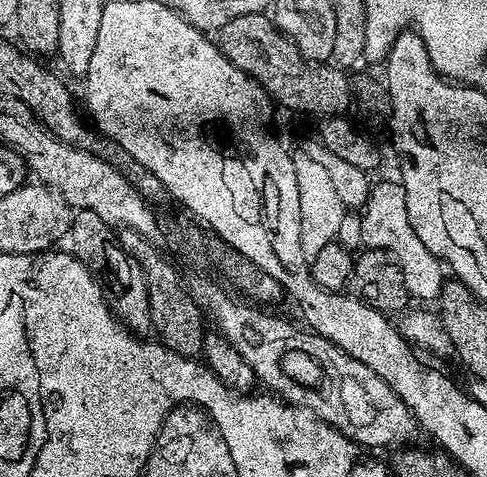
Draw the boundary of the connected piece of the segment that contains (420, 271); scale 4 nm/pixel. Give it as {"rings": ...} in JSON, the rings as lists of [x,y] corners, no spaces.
{"rings":[[[400,181],[381,182],[369,191],[363,209],[360,211],[362,220],[362,247],[371,250],[383,250],[398,266],[402,273],[403,284],[410,299],[436,299],[441,292],[441,286],[447,280],[447,270],[440,258],[437,258],[415,236],[415,228],[411,228],[411,216],[407,216],[407,196]]]}

